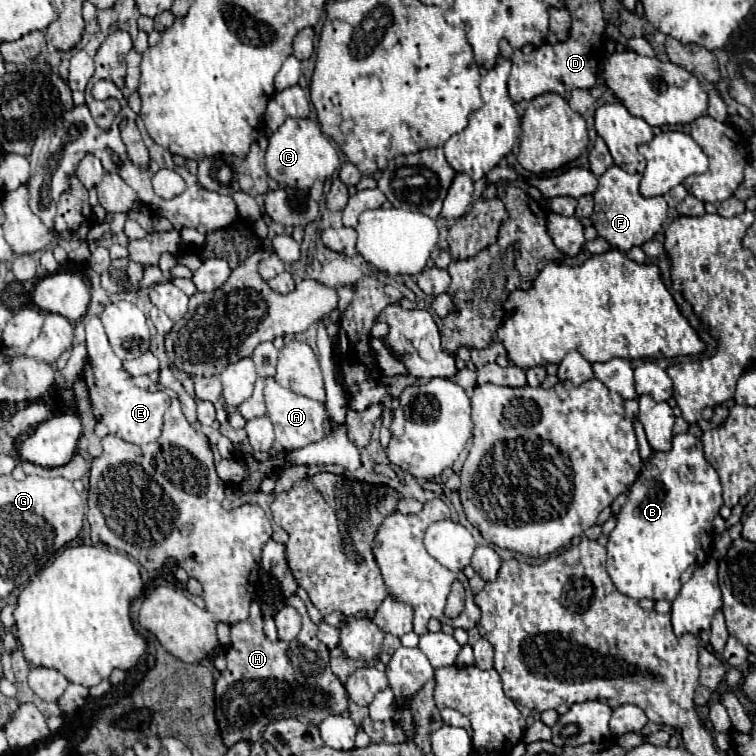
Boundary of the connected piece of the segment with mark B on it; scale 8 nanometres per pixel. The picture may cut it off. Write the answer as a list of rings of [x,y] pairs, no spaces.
[[[690,433],[674,435],[670,451],[654,451],[642,467],[638,479],[628,491],[628,499],[616,517],[616,527],[608,537],[608,575],[616,589],[632,599],[672,601],[680,593],[680,575],[700,561],[706,561],[712,551],[714,527],[712,521],[722,507],[722,485],[716,469],[704,457],[702,441]]]

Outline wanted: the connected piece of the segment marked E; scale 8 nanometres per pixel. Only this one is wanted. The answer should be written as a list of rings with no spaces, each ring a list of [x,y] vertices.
[[[92,317],[86,323],[86,345],[88,345],[88,361],[82,371],[82,379],[90,393],[90,403],[96,421],[108,427],[110,435],[116,435],[128,443],[144,445],[156,441],[162,431],[162,415],[170,405],[170,397],[166,391],[150,393],[146,389],[138,389],[132,383],[132,375],[122,367],[122,359],[118,359],[106,339],[100,317]]]

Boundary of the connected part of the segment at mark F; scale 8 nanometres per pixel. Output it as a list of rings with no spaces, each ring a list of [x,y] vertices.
[[[612,165],[598,183],[594,193],[594,213],[592,225],[598,231],[598,237],[606,239],[612,247],[628,253],[636,245],[644,245],[650,241],[662,227],[668,217],[668,205],[664,197],[642,197],[638,191],[642,175],[640,173],[626,173],[620,167]]]

